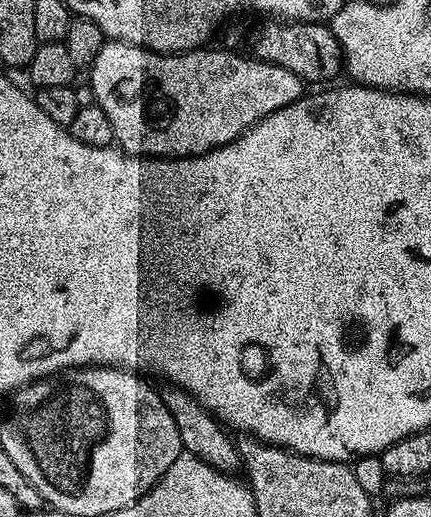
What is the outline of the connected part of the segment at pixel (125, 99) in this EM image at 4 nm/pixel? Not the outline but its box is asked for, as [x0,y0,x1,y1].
[89,40,305,157]

